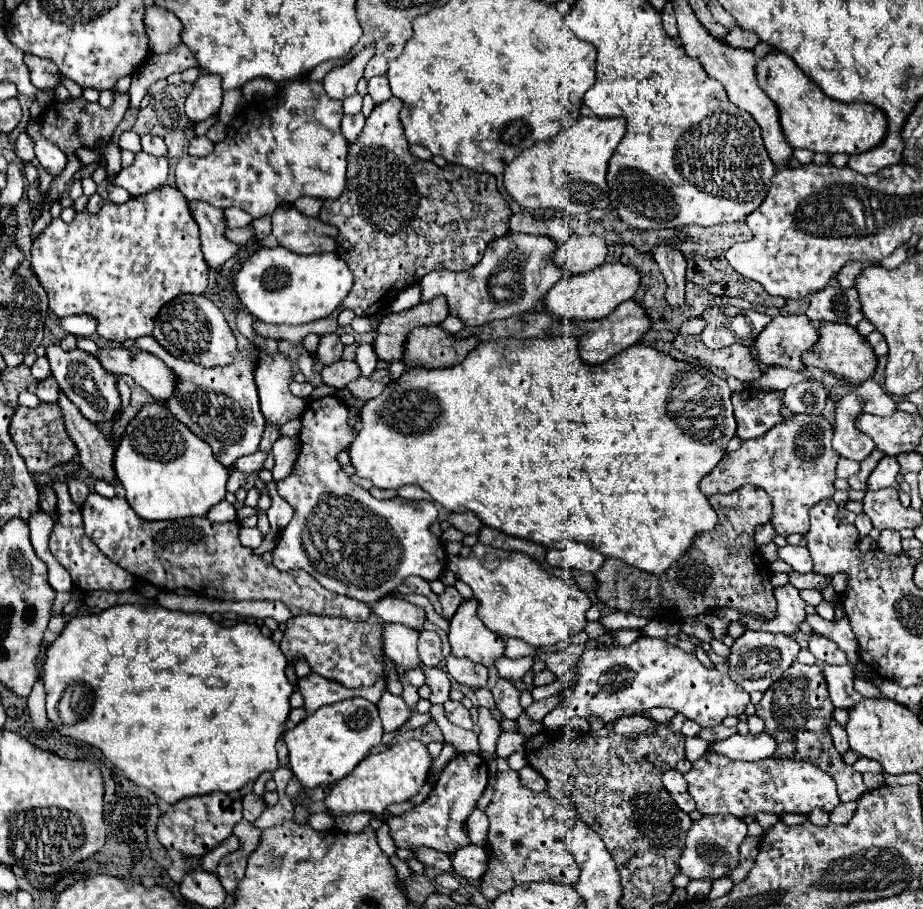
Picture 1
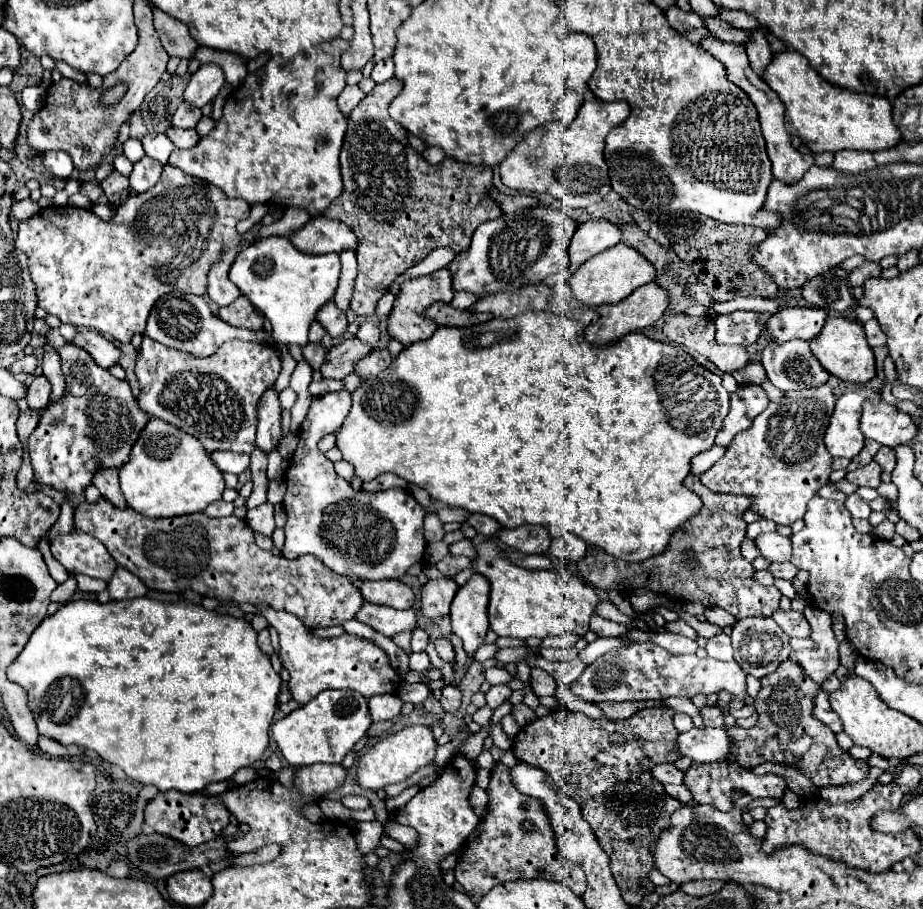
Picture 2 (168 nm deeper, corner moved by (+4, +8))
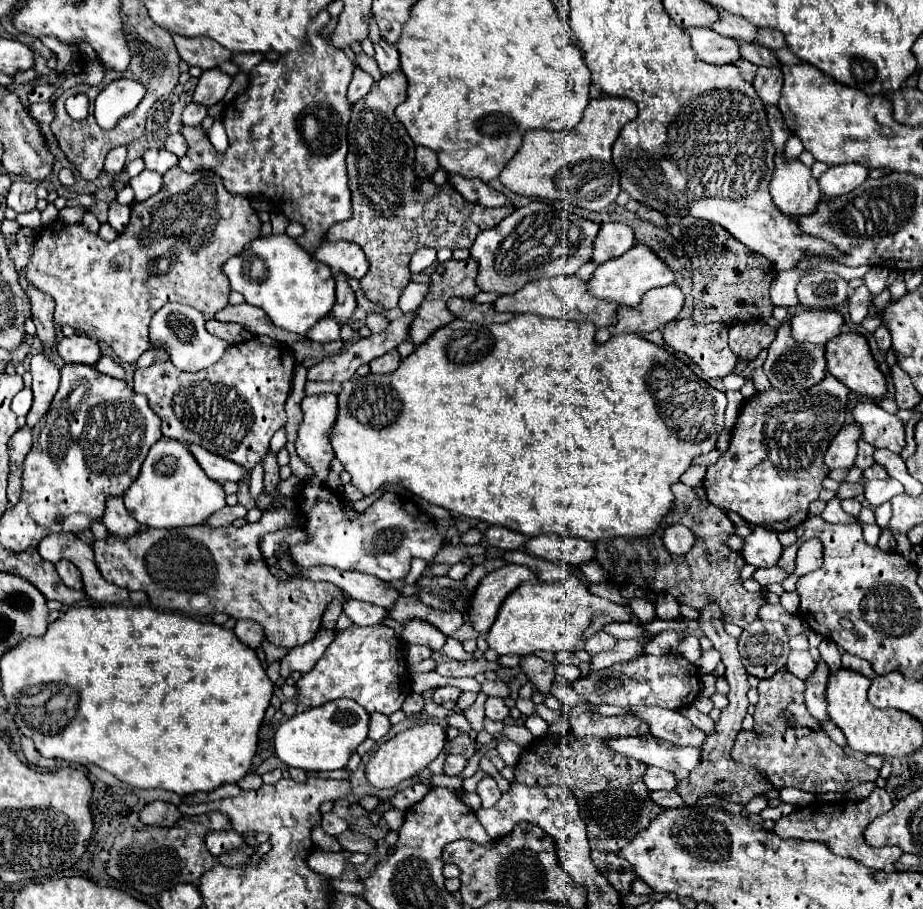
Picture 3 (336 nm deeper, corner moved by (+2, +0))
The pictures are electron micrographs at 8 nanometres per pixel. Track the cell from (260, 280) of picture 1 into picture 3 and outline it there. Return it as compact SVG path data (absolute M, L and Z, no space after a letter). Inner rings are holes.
M268 235L258 237L248 243L248 249L242 255L230 257L222 265L222 273L230 281L230 289L244 295L246 303L256 305L266 311L274 325L306 335L306 331L324 319L334 305L334 275L332 269L306 253L292 237L288 235ZM258 257L266 265L266 273L262 279L254 281L246 273L246 263Z

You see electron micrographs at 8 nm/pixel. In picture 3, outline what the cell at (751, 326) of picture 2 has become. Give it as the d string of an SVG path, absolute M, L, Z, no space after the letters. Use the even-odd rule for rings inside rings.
M766 323L736 325L730 327L730 349L740 359L754 359L762 349L766 349L776 337L776 331Z

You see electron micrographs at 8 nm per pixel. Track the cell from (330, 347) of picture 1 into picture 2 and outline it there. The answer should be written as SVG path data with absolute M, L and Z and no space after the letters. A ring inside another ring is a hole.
M334 301L326 303L320 311L318 311L318 323L326 329L326 333L332 337L332 339L342 339L344 331L346 331L346 317L344 317L344 311L340 311Z

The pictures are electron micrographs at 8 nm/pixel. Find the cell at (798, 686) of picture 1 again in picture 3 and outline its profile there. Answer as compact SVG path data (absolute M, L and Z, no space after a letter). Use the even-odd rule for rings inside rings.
M780 669L758 685L758 703L754 711L754 729L740 731L732 747L736 763L762 769L776 789L796 787L808 793L846 793L864 781L876 781L878 769L844 753L820 727L804 705L804 681Z

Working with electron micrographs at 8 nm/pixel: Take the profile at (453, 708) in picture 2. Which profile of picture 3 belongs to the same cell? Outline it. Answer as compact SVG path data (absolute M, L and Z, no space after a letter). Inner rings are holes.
M436 687L432 693L432 699L434 699L434 703L442 705L446 701L456 701L458 695L460 695L458 687Z

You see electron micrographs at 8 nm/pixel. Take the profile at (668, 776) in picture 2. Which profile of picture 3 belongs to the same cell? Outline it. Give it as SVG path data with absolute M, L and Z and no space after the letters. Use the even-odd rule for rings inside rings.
M650 767L644 773L644 785L648 787L648 791L658 791L658 789L674 789L676 787L676 777L664 769L656 769Z

